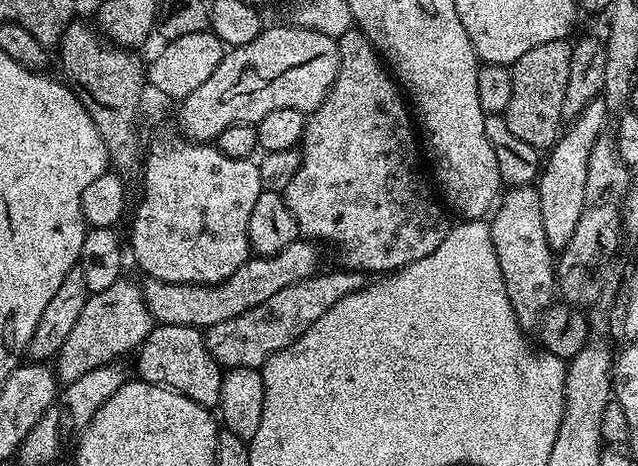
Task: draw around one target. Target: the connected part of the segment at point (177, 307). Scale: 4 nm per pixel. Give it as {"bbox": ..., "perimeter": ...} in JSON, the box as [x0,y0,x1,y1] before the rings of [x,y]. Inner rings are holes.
{"bbox":[142,240,321,328],"perimeter":[[[297,240],[277,254],[249,257],[242,268],[234,272],[234,276],[213,286],[174,284],[148,278],[142,286],[148,311],[161,326],[178,324],[207,328],[222,324],[222,320],[234,320],[234,316],[242,316],[242,312],[250,312],[250,308],[266,304],[266,300],[270,300],[270,296],[275,296],[277,292],[282,292],[282,288],[290,288],[290,284],[298,284],[313,277],[321,269],[320,254],[316,251],[316,246],[317,243],[312,240]]]}

